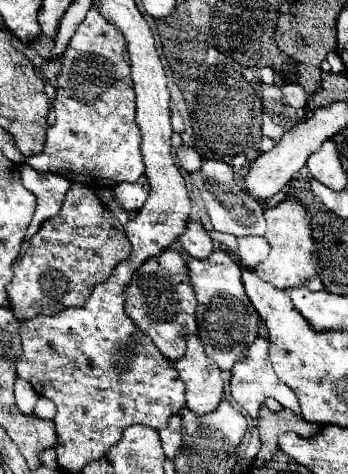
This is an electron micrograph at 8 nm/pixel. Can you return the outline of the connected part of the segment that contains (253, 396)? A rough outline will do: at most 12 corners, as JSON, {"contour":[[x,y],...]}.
{"contour":[[256,338],[230,370],[232,398],[256,420],[266,396],[300,414],[276,378],[268,340]]}

